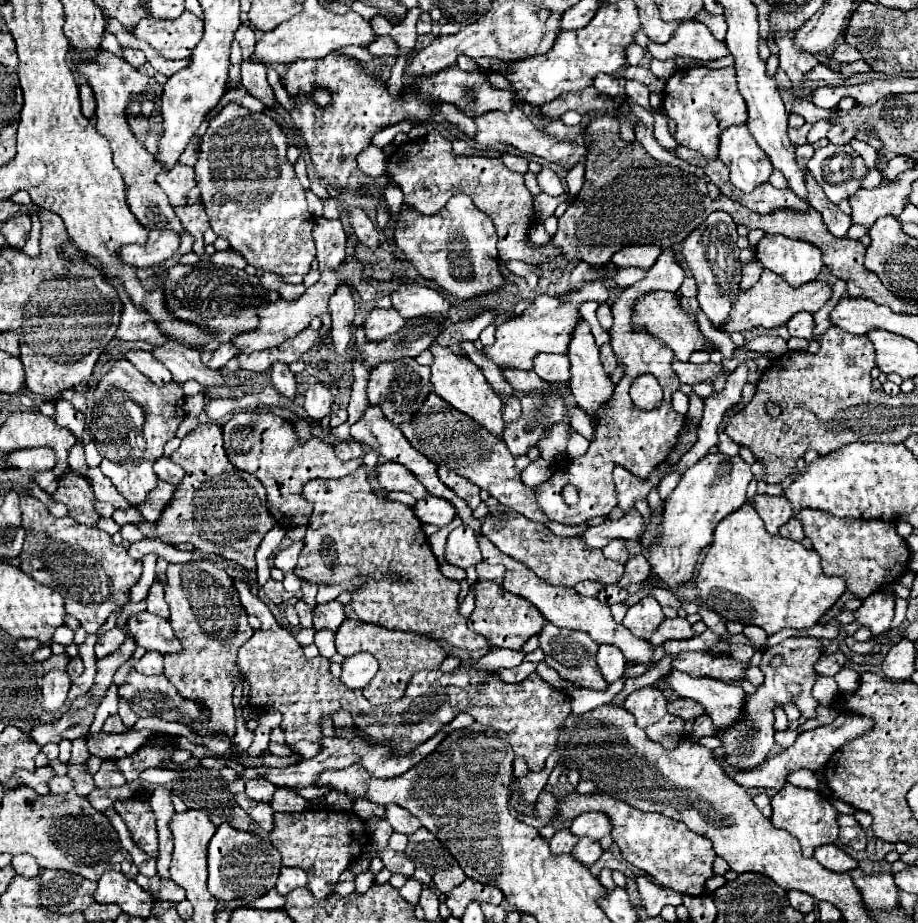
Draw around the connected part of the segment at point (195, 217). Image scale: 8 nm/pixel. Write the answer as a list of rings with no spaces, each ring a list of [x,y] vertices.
[[[192,204],[192,206],[176,206],[176,216],[180,218],[182,226],[196,238],[196,244],[202,244],[202,234],[210,228],[210,220],[206,218],[204,204]]]

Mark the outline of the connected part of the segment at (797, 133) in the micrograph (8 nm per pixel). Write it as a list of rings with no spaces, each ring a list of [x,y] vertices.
[[[806,122],[804,126],[800,126],[800,128],[797,129],[789,128],[788,136],[794,146],[801,146],[806,144],[806,142],[808,142],[808,140],[806,140],[806,134],[810,132],[810,128],[812,128],[812,126],[810,126],[808,122]]]

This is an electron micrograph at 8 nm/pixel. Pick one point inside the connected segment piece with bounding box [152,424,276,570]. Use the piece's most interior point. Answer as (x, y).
(221, 510)

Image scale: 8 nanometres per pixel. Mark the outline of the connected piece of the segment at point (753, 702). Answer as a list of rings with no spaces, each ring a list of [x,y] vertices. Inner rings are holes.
[[[812,636],[786,638],[778,646],[764,650],[762,662],[760,662],[760,670],[764,672],[764,682],[756,688],[754,694],[746,696],[740,720],[714,734],[722,742],[722,748],[726,750],[724,762],[728,766],[734,766],[736,770],[752,770],[766,760],[768,752],[774,746],[774,708],[776,706],[786,706],[792,702],[804,718],[810,718],[816,714],[818,702],[810,694],[810,690],[818,678],[818,674],[814,672],[814,664],[818,662],[820,656],[822,656],[822,640]],[[774,654],[784,656],[784,662],[780,668],[770,668],[770,658]]]

